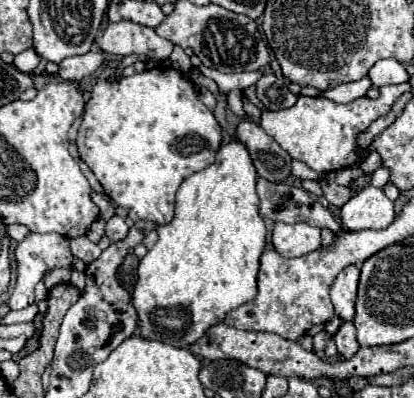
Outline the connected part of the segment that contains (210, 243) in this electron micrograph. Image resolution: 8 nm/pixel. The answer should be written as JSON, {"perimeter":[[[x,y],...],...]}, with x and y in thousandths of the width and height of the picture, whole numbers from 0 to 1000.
{"perimeter":[[[577,354],[534,364],[514,415],[437,460],[418,555],[379,575],[384,606],[331,671],[336,701],[321,726],[316,766],[331,781],[331,822],[341,847],[418,872],[461,872],[505,822],[534,812],[548,786],[621,746],[626,646],[640,621],[645,575],[626,545],[616,460],[621,430],[601,399],[601,379],[592,379],[592,364]]]}

